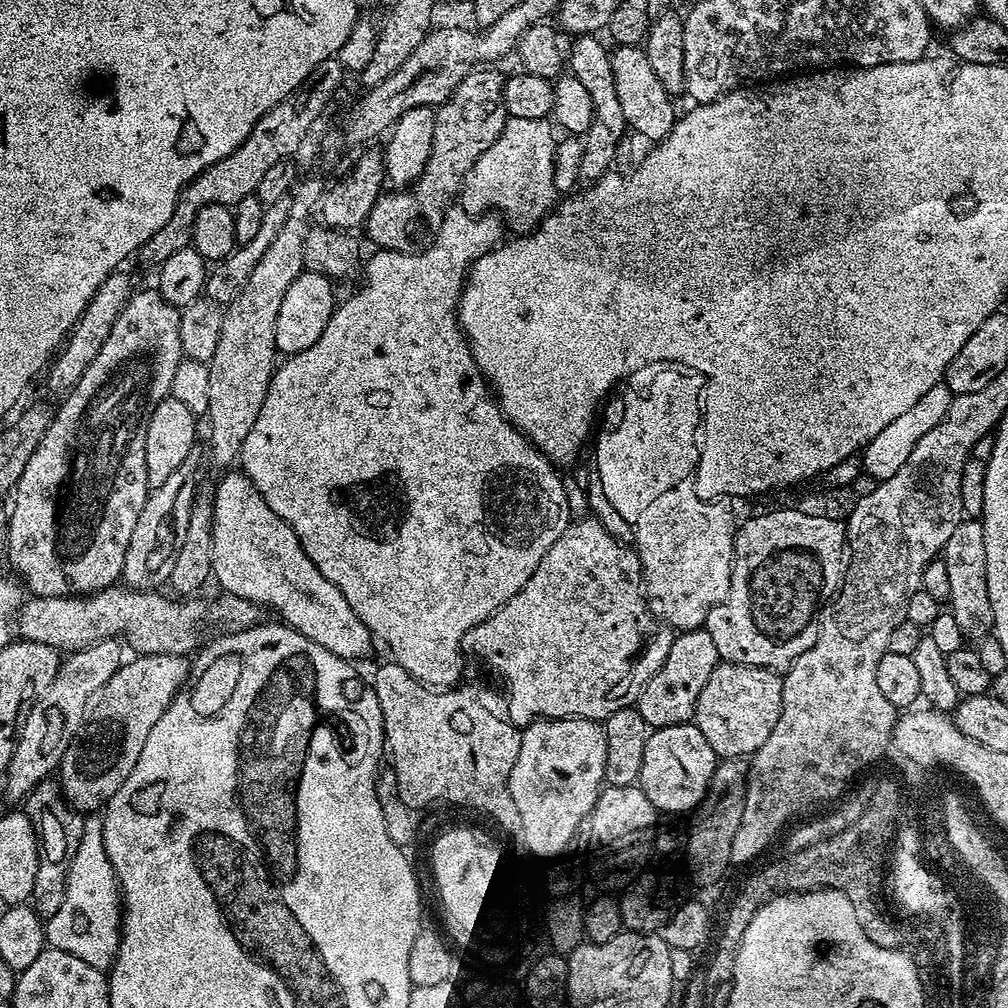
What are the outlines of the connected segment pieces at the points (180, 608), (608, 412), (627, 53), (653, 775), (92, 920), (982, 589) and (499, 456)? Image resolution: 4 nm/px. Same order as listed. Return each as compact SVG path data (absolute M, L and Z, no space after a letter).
M113 586L85 597L32 596L19 610L18 634L23 640L38 641L65 653L80 652L99 640L122 637L123 643L136 654L187 657L188 652L197 651L196 639L207 628L217 628L215 631L220 634L241 632L262 620L261 605L246 598L219 594L213 600L188 598L179 602L174 598L167 600L162 593L160 590L133 591L124 586Z
M661 361L632 373L623 387L603 405L602 419L594 436L594 466L602 478L607 499L624 520L635 524L651 502L661 494L666 494L666 490L670 490L675 484L683 484L691 477L688 475L695 470L696 459L700 456L696 449L696 428L698 432L702 424L702 397L705 392L706 381L701 372L681 364Z
M621 44L610 52L612 69L614 70L614 86L618 86L618 102L622 102L622 114L626 118L628 128L638 135L645 136L651 142L664 140L678 119L678 111L671 104L670 93L658 82L646 59L643 47L635 44Z
M689 722L678 726L657 728L646 742L646 754L642 754L642 770L638 781L639 788L650 798L660 814L691 813L699 808L708 793L710 778L714 774L718 758L710 750L710 742L702 738L702 730Z
M103 815L84 816L78 846L72 851L72 859L67 861L66 898L62 898L58 914L45 923L44 935L47 947L66 950L66 954L74 954L74 958L82 958L82 962L90 962L90 966L108 970L120 945L122 897L114 866L110 866L110 858L106 858L103 829Z
M974 518L962 520L950 534L942 558L949 573L948 610L954 614L954 620L961 628L965 639L979 642L992 632L994 618L986 585L986 544L983 523Z
M453 206L446 210L442 226L434 233L433 240L436 241L424 253L419 250L373 251L373 256L366 260L368 273L363 273L364 285L349 300L341 299L337 303L330 322L326 322L326 330L322 330L322 338L318 338L310 350L287 357L273 372L266 402L262 402L262 410L258 410L258 418L254 418L254 427L250 434L246 434L238 461L244 475L248 476L262 498L266 498L266 506L270 506L270 510L274 510L274 514L278 514L278 518L285 520L290 530L298 534L298 542L302 542L302 550L306 550L310 562L314 562L314 566L322 570L322 575L342 590L354 614L366 622L379 643L381 640L392 651L391 659L420 684L437 690L452 690L459 685L456 683L464 672L465 653L462 649L468 631L490 618L494 610L510 602L510 598L530 582L530 574L538 570L538 562L546 558L546 550L558 542L570 523L565 481L560 480L556 473L559 472L557 465L505 418L488 381L480 375L468 337L460 329L458 309L468 269L479 256L501 243L500 226L502 228L499 215L471 216L462 207Z

